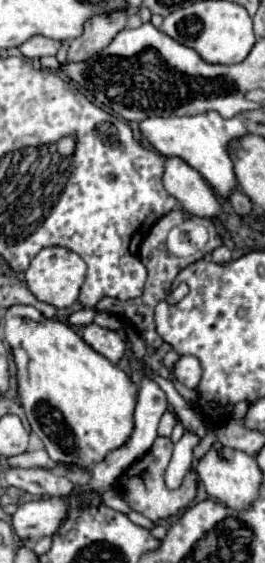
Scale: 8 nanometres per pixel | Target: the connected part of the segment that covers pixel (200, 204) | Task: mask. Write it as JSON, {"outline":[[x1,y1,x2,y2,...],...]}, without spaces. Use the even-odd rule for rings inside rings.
{"outline":[[178,157,166,159,164,189,194,217,216,219,222,215,222,205,212,187,202,179,198,171,188,167]]}

